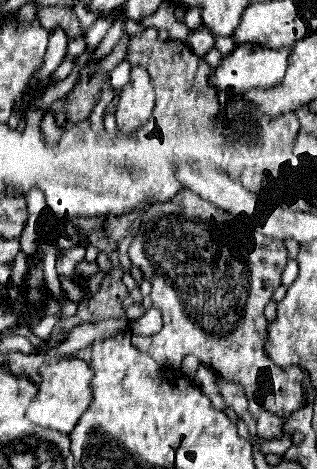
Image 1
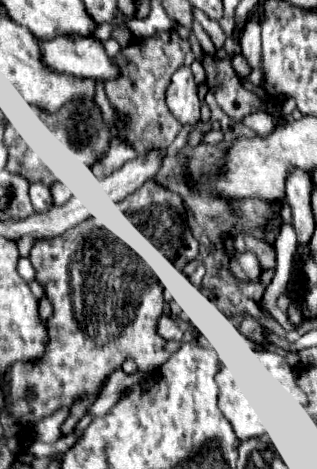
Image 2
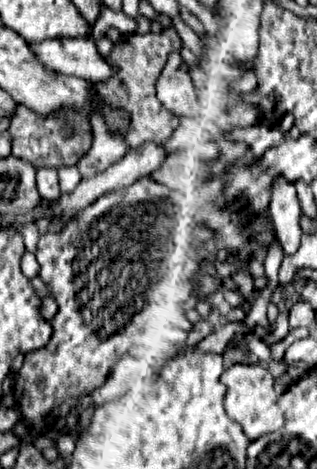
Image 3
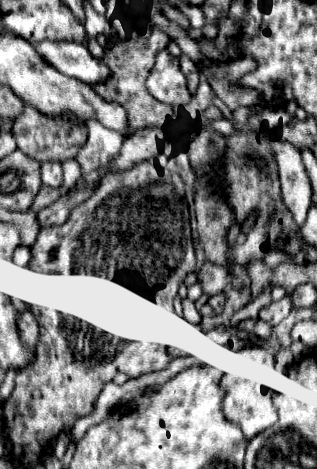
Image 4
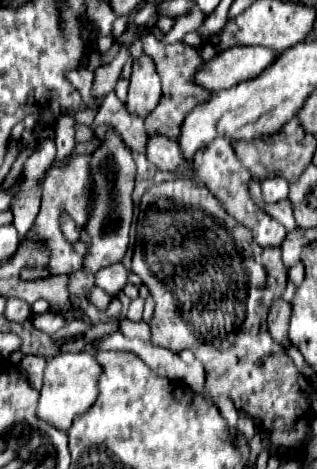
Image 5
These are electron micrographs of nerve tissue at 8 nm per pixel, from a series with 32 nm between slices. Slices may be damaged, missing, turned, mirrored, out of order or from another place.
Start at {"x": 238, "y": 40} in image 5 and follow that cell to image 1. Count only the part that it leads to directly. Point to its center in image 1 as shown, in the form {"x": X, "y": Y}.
{"x": 277, "y": 25}

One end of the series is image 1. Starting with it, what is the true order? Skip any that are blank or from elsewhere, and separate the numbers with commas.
1, 2, 3, 4, 5

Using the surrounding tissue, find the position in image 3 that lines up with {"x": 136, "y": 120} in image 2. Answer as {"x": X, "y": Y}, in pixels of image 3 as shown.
{"x": 126, "y": 118}

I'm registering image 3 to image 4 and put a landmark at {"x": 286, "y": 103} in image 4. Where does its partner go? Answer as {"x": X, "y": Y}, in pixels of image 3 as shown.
{"x": 280, "y": 123}

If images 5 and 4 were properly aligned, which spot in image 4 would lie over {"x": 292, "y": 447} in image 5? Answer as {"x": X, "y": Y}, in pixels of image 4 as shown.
{"x": 19, "y": 468}

